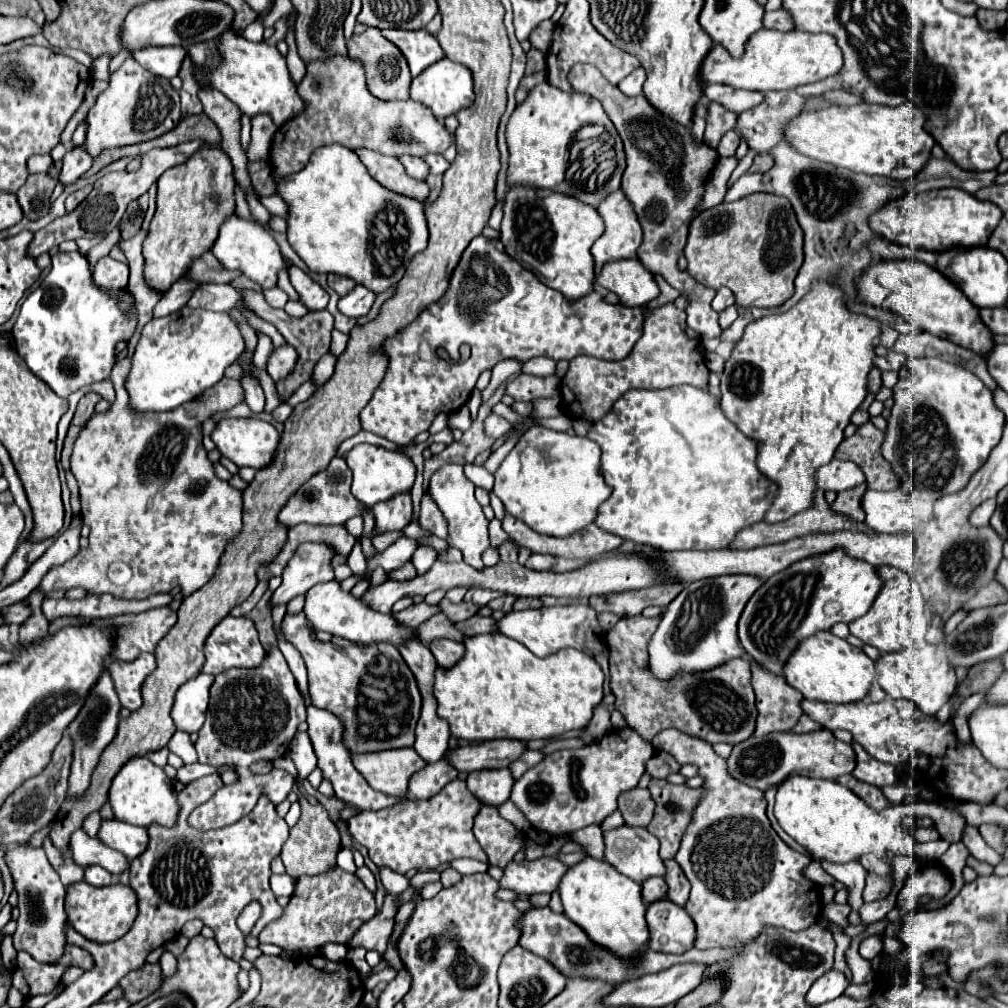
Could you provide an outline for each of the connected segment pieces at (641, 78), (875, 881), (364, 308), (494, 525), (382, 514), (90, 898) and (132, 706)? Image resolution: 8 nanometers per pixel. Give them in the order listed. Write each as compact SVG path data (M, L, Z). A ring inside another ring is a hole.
M637 68L623 80L623 84L619 84L619 88L625 96L639 96L643 94L643 82L645 82L645 70Z
M867 876L867 886L865 886L865 892L863 892L863 900L865 902L875 902L875 900L881 900L885 898L889 892L891 892L891 880L883 878L883 876Z
M357 286L353 292L349 292L347 296L343 296L339 300L339 310L345 316L361 318L361 316L369 314L373 302L375 302L375 294L371 294L365 286Z
M493 518L493 520L490 521L488 531L490 545L493 546L493 548L497 548L497 546L501 546L505 540L509 540L507 532L501 530L501 520L497 520L497 518Z
M399 494L395 500L387 500L383 504L375 504L375 532L385 534L391 530L403 530L411 522L411 496Z
M77 882L67 888L65 896L65 912L69 924L87 940L93 942L113 942L125 936L131 924L137 918L137 896L129 886L123 884L109 884L103 888L91 886L87 882Z
M147 654L139 656L139 660L131 660L131 662L123 662L123 660L111 662L109 672L115 682L115 688L117 688L123 708L129 708L131 712L141 708L143 680L155 670L155 666L151 666L151 664L155 664L155 658L153 656L147 658Z

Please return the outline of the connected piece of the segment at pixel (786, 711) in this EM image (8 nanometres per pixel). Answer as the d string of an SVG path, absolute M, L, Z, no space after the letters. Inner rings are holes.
M747 656L747 660L751 664L751 686L757 696L757 726L753 736L791 730L801 716L799 702L803 696L791 688L783 676L763 672L751 656Z

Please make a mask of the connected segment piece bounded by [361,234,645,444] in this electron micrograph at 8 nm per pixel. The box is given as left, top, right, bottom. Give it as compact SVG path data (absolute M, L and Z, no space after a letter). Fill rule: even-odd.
M481 234L475 240L471 240L471 244L465 248L463 258L453 272L451 286L445 292L445 296L441 300L433 302L425 312L421 312L419 318L415 322L411 322L405 330L395 334L391 340L385 340L383 350L391 362L389 362L383 382L375 390L371 402L361 412L363 430L369 430L369 432L383 436L397 444L413 444L413 440L419 432L429 430L433 418L439 412L459 410L467 402L471 390L475 388L479 374L483 370L491 370L499 360L517 358L521 362L527 362L535 356L545 356L545 358L553 358L555 362L559 362L563 358L571 360L577 354L589 354L589 356L601 358L601 360L623 360L625 356L629 356L635 342L641 338L643 320L645 320L643 308L609 304L597 292L591 292L589 296L585 296L583 300L577 300L577 302L565 300L563 294L559 294L557 290L553 290L549 286L543 286L533 272L529 272L517 260L513 260L505 252L501 240L491 240ZM475 272L491 272L491 286L481 288L477 284ZM425 340L431 342L431 348L443 346L447 340L469 342L471 356L465 362L439 360L439 362L431 362L431 366L419 366L419 362L421 362L419 348L421 348L421 342L425 342Z

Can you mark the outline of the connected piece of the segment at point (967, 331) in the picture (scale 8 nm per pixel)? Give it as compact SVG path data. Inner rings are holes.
M881 260L879 264L867 268L867 272L857 280L857 286L863 302L889 308L933 336L947 338L977 352L979 356L987 356L995 348L991 330L983 324L983 320L979 320L979 308L975 308L969 298L959 292L959 288L955 288L955 284L951 284L951 280L947 280L939 270L919 260Z

